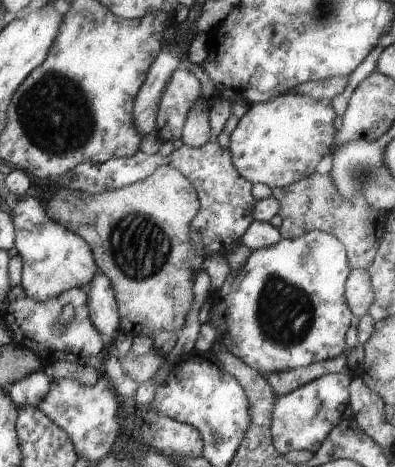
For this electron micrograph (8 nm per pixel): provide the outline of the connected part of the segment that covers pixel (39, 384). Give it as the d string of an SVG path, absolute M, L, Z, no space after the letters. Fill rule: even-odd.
M44 368L32 371L27 377L18 379L8 386L11 398L20 407L30 405L37 408L37 404L47 395L50 390L52 379L44 372Z

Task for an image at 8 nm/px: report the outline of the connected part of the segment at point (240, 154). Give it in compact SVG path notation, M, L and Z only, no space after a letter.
M284 93L271 101L260 101L251 105L231 132L228 149L242 178L248 179L251 183L263 182L272 189L282 188L316 173L318 162L326 154L330 154L333 148L338 121L331 100L316 100L311 96Z

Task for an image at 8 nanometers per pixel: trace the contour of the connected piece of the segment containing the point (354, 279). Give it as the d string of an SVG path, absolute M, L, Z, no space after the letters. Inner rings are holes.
M351 270L345 285L347 286L348 306L351 306L352 314L361 318L368 315L375 302L375 289L369 270Z

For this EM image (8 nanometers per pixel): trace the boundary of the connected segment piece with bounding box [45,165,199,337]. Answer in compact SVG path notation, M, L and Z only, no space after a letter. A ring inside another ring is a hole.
M162 165L144 181L138 181L122 189L88 194L60 187L46 203L47 214L68 230L84 238L95 257L99 272L103 272L114 287L118 302L120 330L133 337L154 337L160 331L176 333L184 330L186 319L195 304L194 264L190 262L196 254L190 246L191 222L199 209L198 191L184 175L181 168Z

